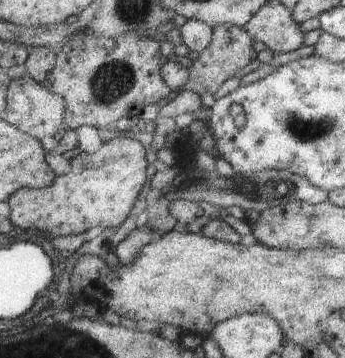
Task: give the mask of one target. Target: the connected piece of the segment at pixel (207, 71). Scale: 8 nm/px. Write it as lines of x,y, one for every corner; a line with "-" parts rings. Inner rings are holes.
226,23
220,25
214,31
212,45
208,49
204,49
194,61
186,62
190,73
190,81
182,89
178,89
178,94
182,93
182,91
195,93
210,91
210,93
216,94
219,84
234,78
236,70
246,67
250,61
257,59
258,53
254,51
254,41
243,28
232,23

